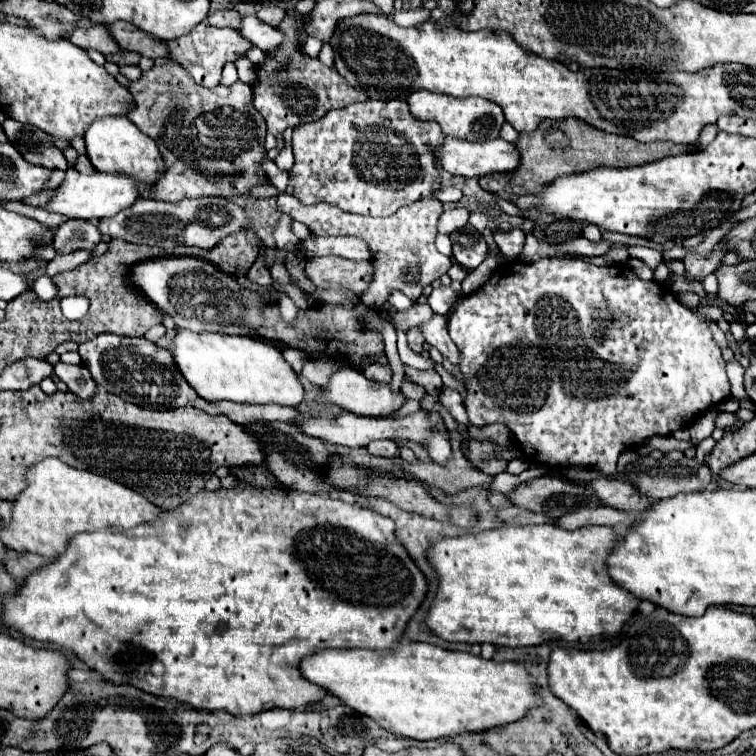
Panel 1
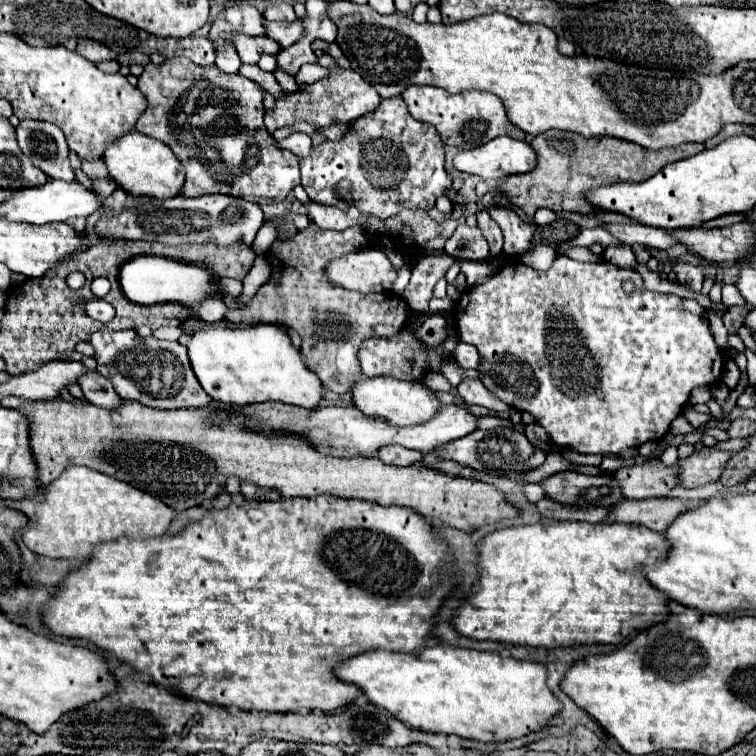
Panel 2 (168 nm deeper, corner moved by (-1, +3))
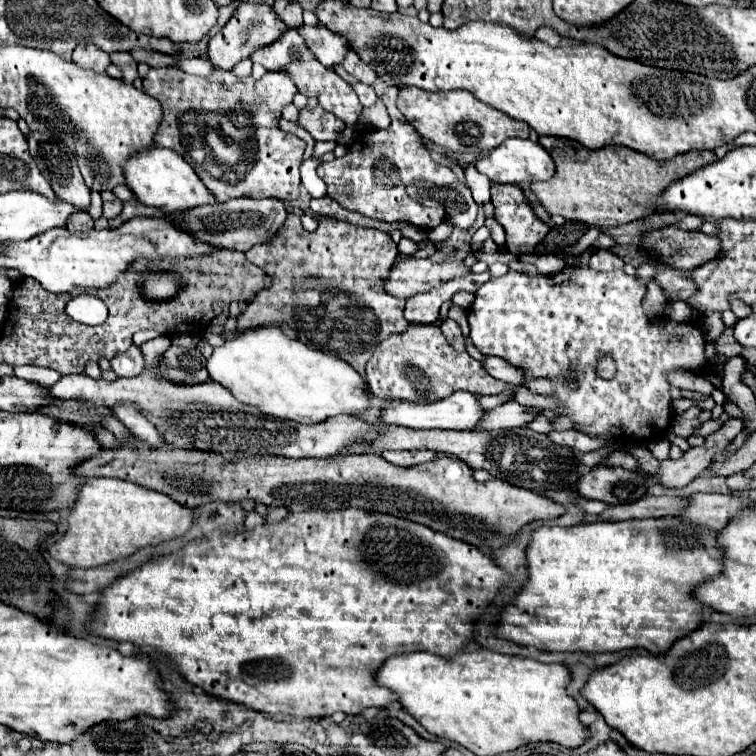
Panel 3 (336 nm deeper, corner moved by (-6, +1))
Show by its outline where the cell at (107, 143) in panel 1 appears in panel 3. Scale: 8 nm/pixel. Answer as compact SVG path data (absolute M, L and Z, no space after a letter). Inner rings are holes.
M150 146L146 150L134 152L134 156L130 156L124 164L124 178L126 178L126 186L134 192L134 196L142 204L162 208L164 212L170 212L170 214L216 202L214 196L206 190L202 180L192 170L192 166L178 152L170 148Z

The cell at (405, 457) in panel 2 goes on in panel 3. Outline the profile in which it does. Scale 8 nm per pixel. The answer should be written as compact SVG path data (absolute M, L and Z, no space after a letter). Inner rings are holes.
M384 450L382 452L382 458L396 464L396 466L418 466L418 464L424 464L424 462L430 462L434 458L438 458L436 452L430 452L430 450Z

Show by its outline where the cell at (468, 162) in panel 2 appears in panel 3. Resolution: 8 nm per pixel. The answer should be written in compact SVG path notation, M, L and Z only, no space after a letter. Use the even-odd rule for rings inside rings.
M508 138L488 156L476 160L476 170L498 184L548 180L554 174L550 154L530 140Z

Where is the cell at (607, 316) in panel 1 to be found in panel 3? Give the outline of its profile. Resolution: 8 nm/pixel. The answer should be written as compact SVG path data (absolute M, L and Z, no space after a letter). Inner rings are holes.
M566 266L562 272L554 276L528 276L510 270L508 274L500 278L492 278L486 284L482 284L476 290L476 300L468 310L468 324L470 324L470 338L474 346L482 354L492 354L500 356L502 360L510 362L512 366L520 368L524 372L524 384L530 392L540 394L540 396L552 396L556 400L556 416L568 416L574 422L574 430L586 434L586 436L624 436L632 438L638 442L648 442L648 440L660 440L666 436L668 426L672 424L672 398L670 398L670 382L668 374L672 370L686 370L686 372L700 372L706 366L706 356L704 356L704 346L706 338L702 330L690 322L676 322L666 316L656 316L650 318L644 308L642 308L642 298L646 296L646 286L640 282L638 276L628 276L624 270L614 270L614 272L596 272L592 268L582 268L582 266ZM602 356L610 356L616 362L616 374L610 380L604 380L598 376L598 360Z

